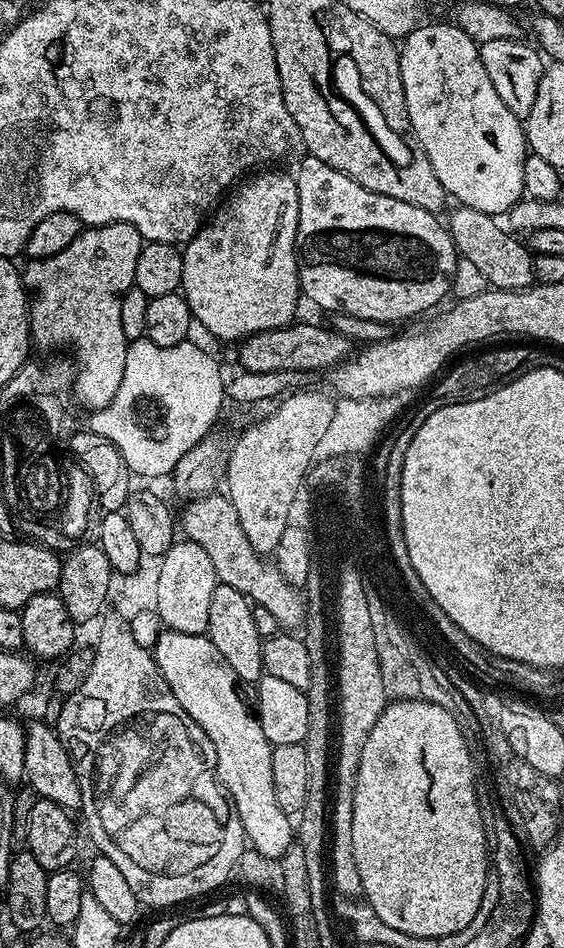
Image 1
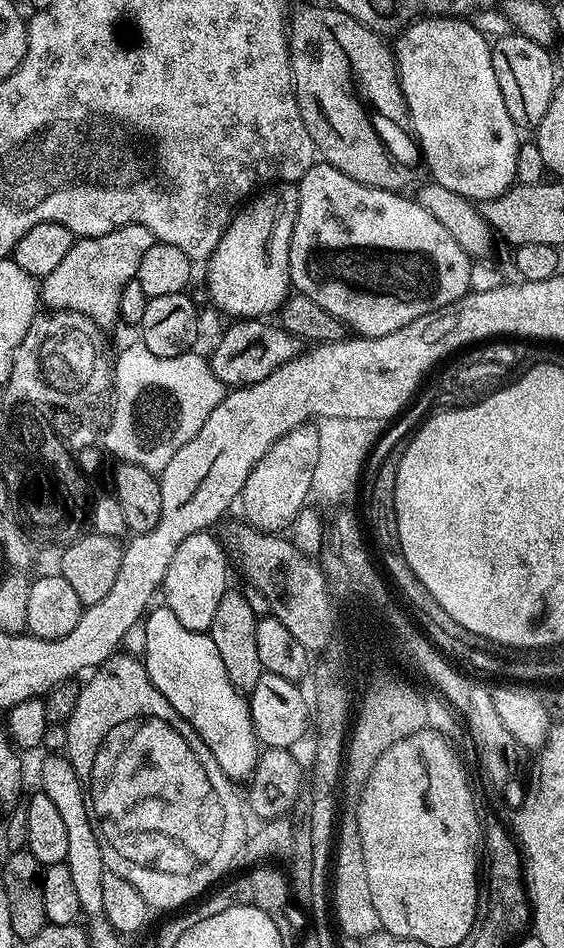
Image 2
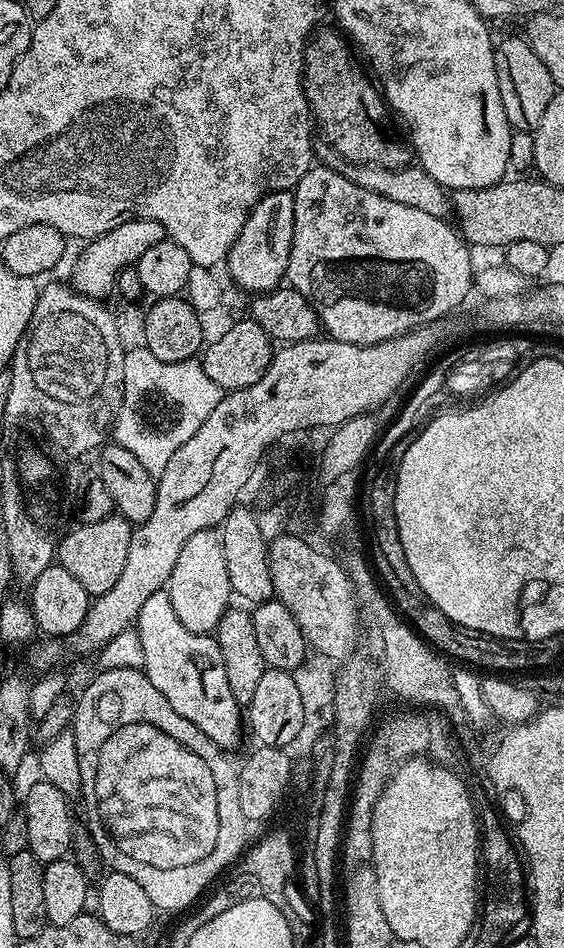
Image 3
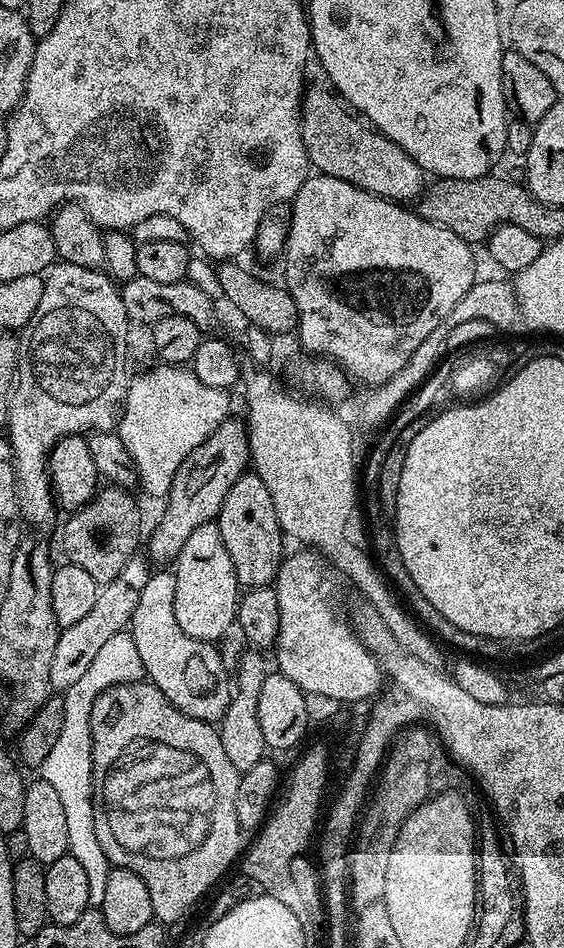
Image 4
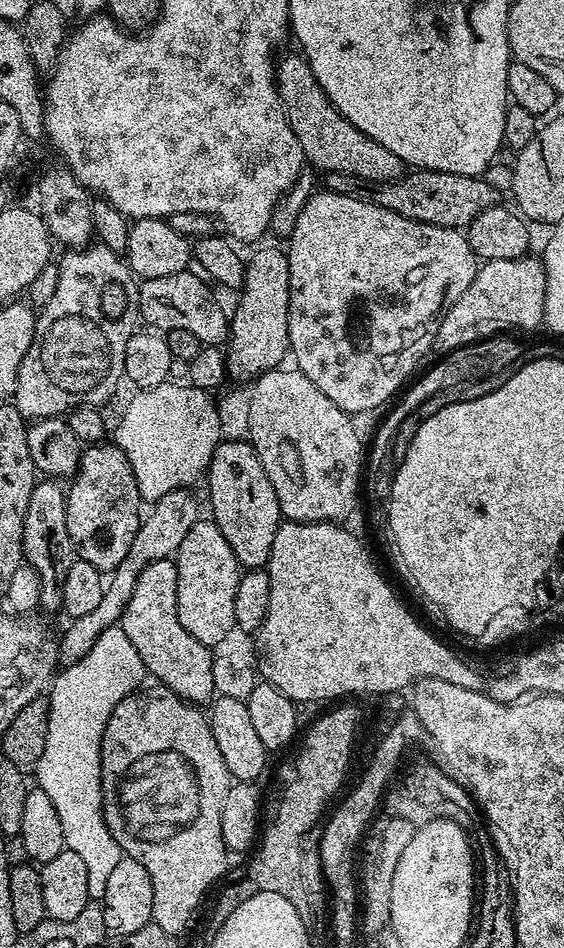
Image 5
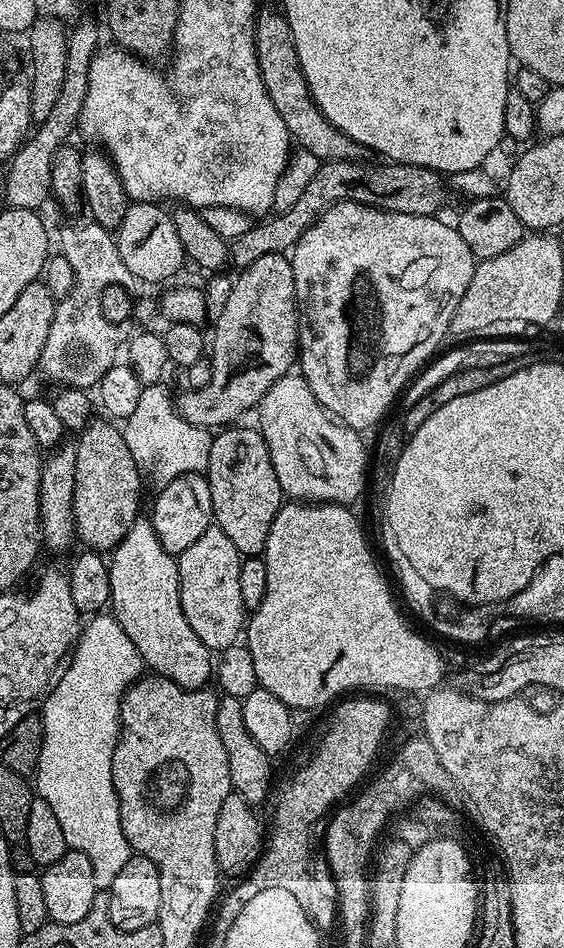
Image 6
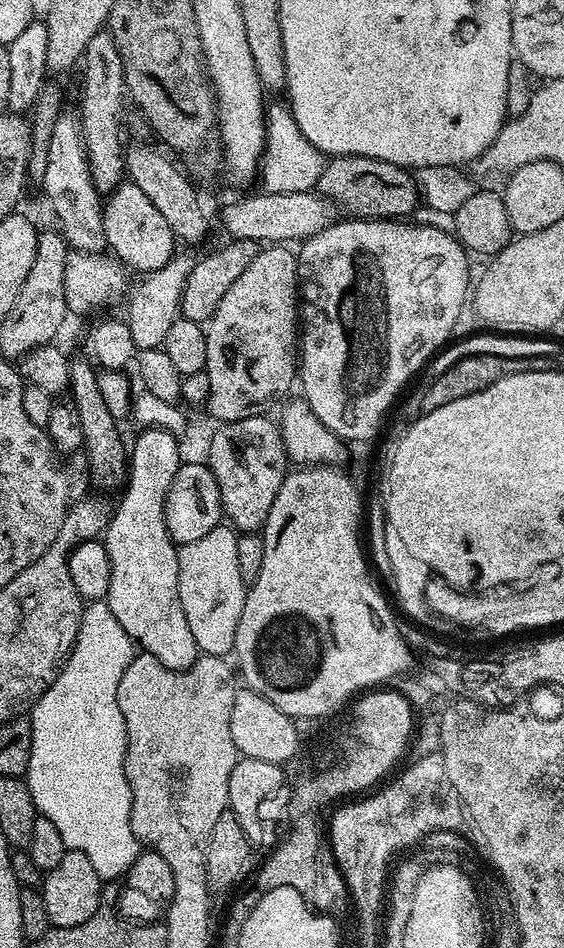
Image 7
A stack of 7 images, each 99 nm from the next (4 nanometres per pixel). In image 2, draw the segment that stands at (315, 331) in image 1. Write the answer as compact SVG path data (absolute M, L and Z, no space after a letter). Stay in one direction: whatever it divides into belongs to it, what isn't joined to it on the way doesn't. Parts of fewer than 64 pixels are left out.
M240 318L223 329L218 348L210 355L210 363L214 374L225 386L242 388L245 384L262 382L266 374L278 370L299 356L301 351L301 340L280 327L279 323L264 318Z

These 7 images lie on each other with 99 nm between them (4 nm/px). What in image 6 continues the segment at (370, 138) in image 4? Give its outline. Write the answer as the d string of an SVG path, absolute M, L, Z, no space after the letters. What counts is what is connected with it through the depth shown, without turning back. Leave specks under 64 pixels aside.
M268 6L261 7L256 18L256 57L262 82L266 86L266 94L270 94L270 102L274 102L278 114L282 114L286 130L300 148L310 150L310 154L314 154L314 158L318 158L321 162L365 159L366 149L346 134L339 132L312 101L308 83L298 62L298 50L294 46L292 32L288 28L288 17L283 11L276 9L275 12Z

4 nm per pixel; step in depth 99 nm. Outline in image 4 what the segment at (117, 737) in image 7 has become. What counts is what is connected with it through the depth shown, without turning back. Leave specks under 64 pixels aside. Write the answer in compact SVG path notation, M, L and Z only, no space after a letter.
M125 630L114 634L114 638L109 638L98 650L94 657L94 662L90 662L86 674L74 682L68 691L63 693L64 713L62 714L62 734L58 734L58 742L54 742L54 747L50 749L50 758L47 764L43 764L38 770L39 775L50 786L54 786L54 791L58 793L58 799L62 802L62 807L66 813L66 831L70 833L68 843L68 855L78 858L78 862L83 866L86 878L90 885L90 905L99 906L102 897L106 895L106 878L110 871L110 865L106 854L102 854L102 845L98 842L98 834L94 834L94 814L92 809L92 731L90 730L90 714L92 713L92 703L94 703L107 688L113 688L119 684L138 684L144 676L142 658L138 654L138 646L134 646L134 638L131 631Z

